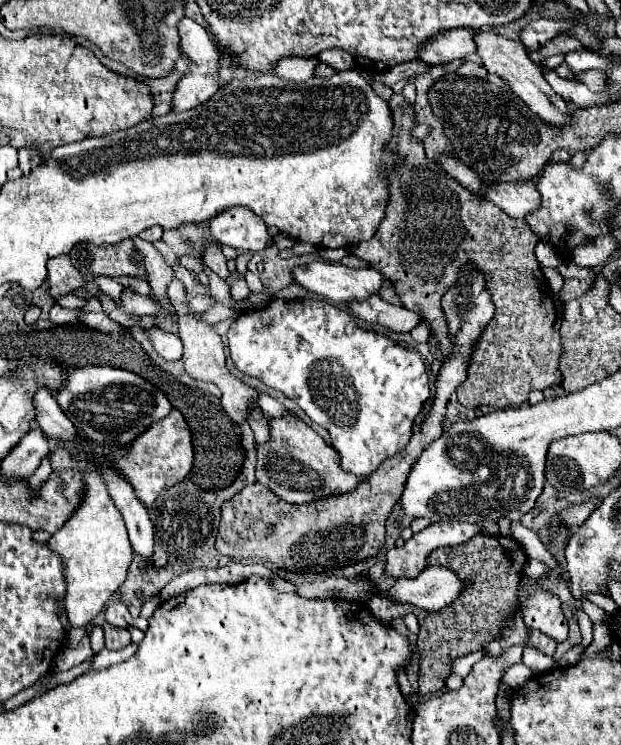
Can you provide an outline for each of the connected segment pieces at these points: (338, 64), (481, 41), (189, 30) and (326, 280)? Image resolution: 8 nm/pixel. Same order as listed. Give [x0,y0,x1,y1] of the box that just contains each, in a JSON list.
[[318,48,354,72],[474,30,570,126],[172,18,218,112],[294,262,382,304]]

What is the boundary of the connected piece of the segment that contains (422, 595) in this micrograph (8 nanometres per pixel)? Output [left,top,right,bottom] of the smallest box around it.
[386,566,462,612]

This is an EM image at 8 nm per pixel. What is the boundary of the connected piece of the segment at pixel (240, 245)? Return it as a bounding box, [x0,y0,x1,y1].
[208,206,268,252]

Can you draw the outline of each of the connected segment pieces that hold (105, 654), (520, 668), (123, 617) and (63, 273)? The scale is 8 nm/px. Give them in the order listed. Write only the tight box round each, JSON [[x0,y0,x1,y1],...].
[[90,644,138,670],[500,662,532,688],[106,602,132,628],[48,256,84,298]]

